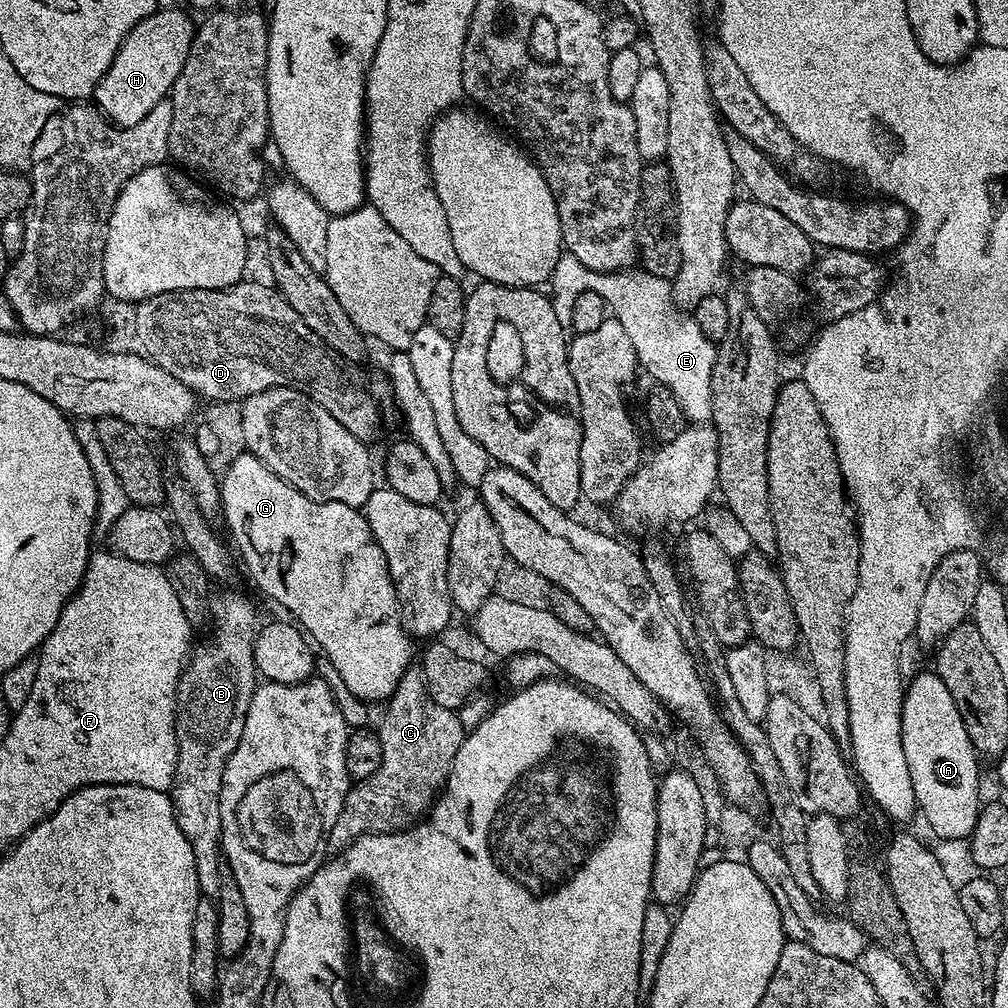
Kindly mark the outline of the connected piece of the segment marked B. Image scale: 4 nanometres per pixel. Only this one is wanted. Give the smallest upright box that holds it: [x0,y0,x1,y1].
[170,592,258,897]

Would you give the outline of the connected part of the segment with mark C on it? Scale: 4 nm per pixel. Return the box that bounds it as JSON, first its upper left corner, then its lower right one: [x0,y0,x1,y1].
[328,667,466,853]

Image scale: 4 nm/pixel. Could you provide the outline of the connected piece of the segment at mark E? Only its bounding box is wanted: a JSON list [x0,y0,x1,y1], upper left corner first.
[548,253,717,423]

